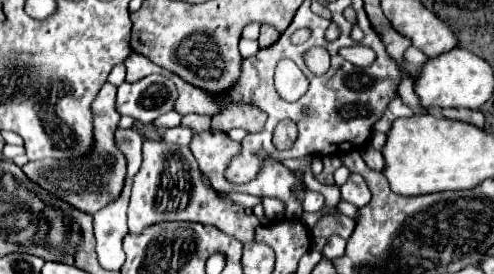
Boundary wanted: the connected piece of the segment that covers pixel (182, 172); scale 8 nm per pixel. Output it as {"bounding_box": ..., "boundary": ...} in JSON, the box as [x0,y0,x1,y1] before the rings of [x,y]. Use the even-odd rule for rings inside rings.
{"bounding_box":[127,139,259,243],"boundary":[[[149,139],[143,143],[143,165],[133,179],[127,217],[131,233],[141,233],[145,227],[151,227],[151,223],[199,221],[223,229],[225,233],[241,239],[241,243],[253,241],[253,231],[259,225],[255,215],[245,215],[243,207],[221,199],[215,189],[201,181],[201,171],[189,147]]]}

